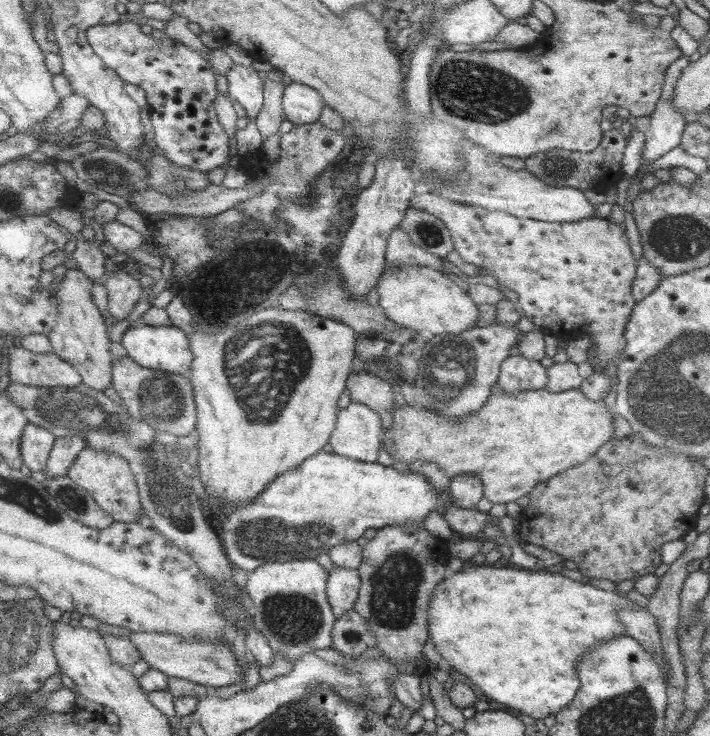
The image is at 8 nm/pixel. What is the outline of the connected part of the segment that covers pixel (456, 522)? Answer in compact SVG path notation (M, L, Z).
M447 504L443 518L448 521L451 530L460 534L476 534L482 530L485 522L489 522L490 518L494 523L498 520L488 513L483 513L477 507L465 509L454 504Z

